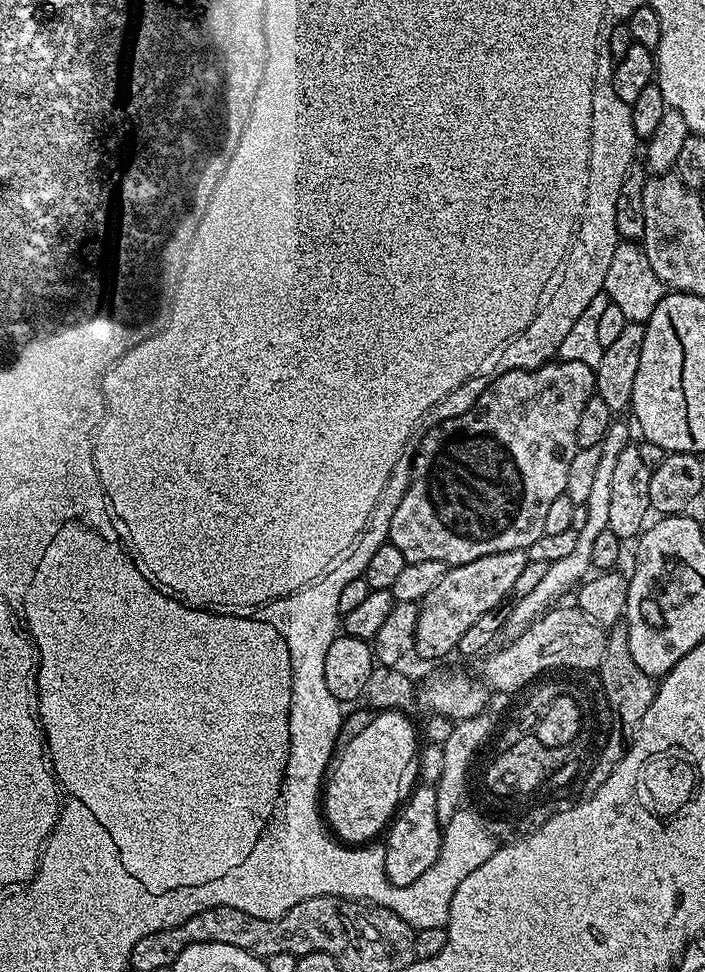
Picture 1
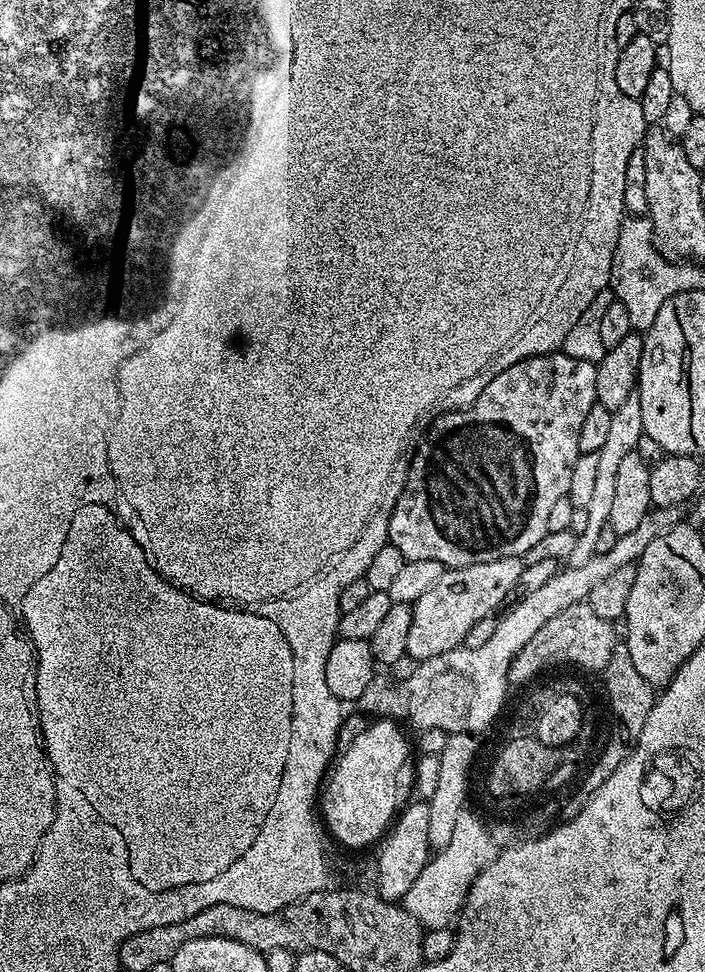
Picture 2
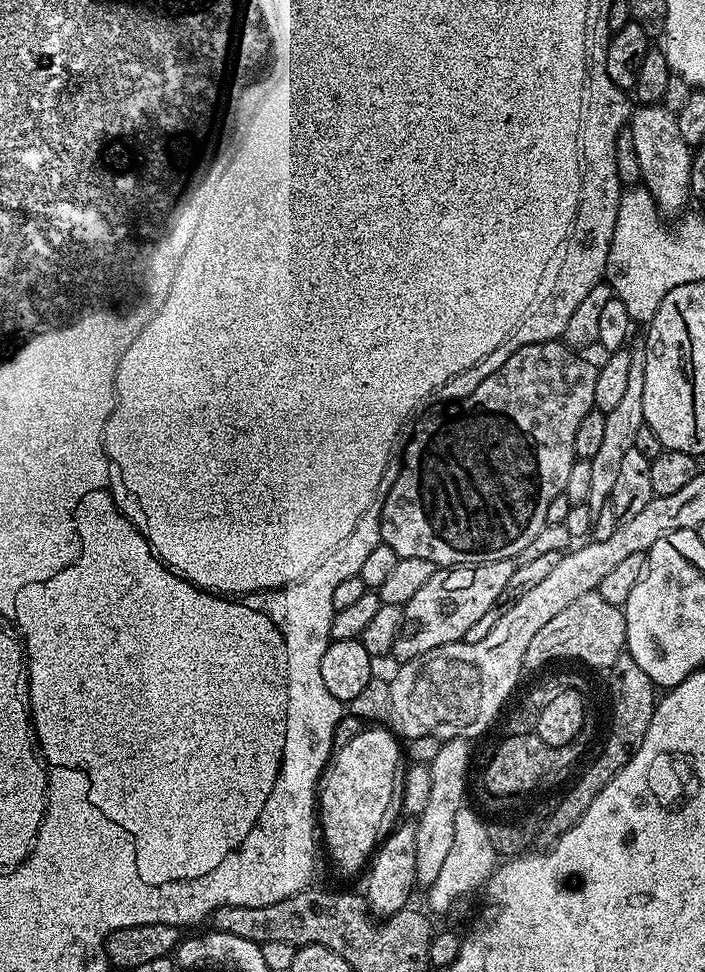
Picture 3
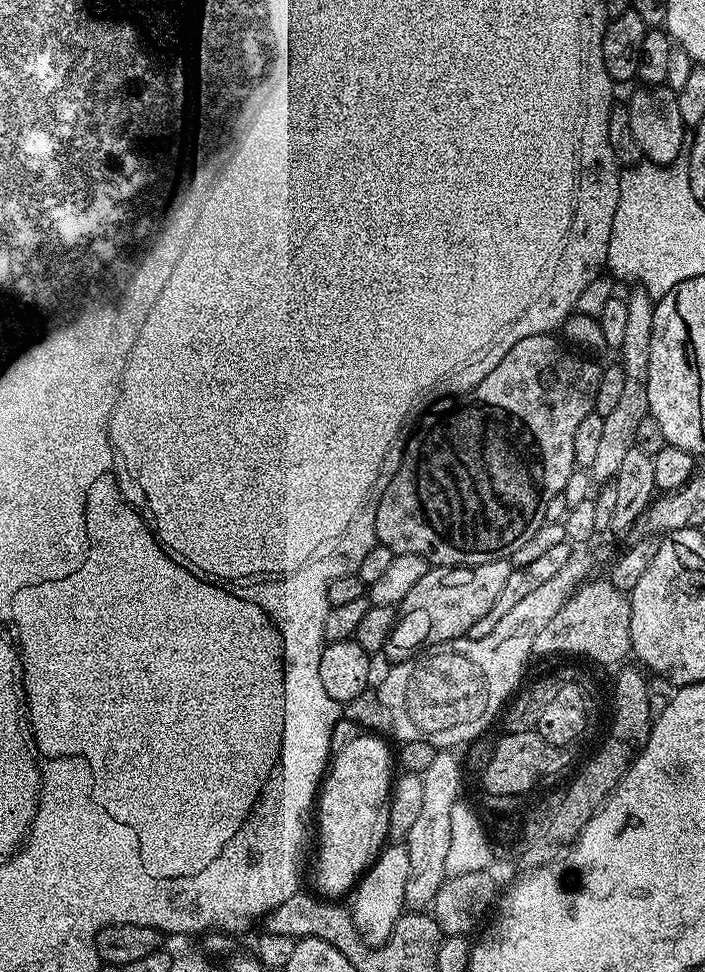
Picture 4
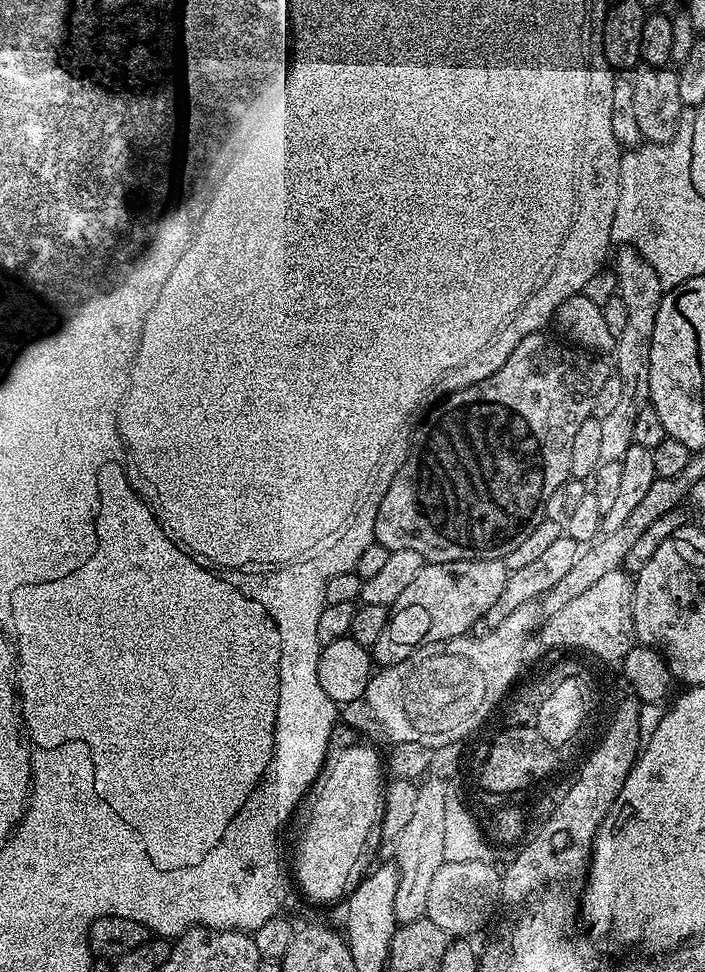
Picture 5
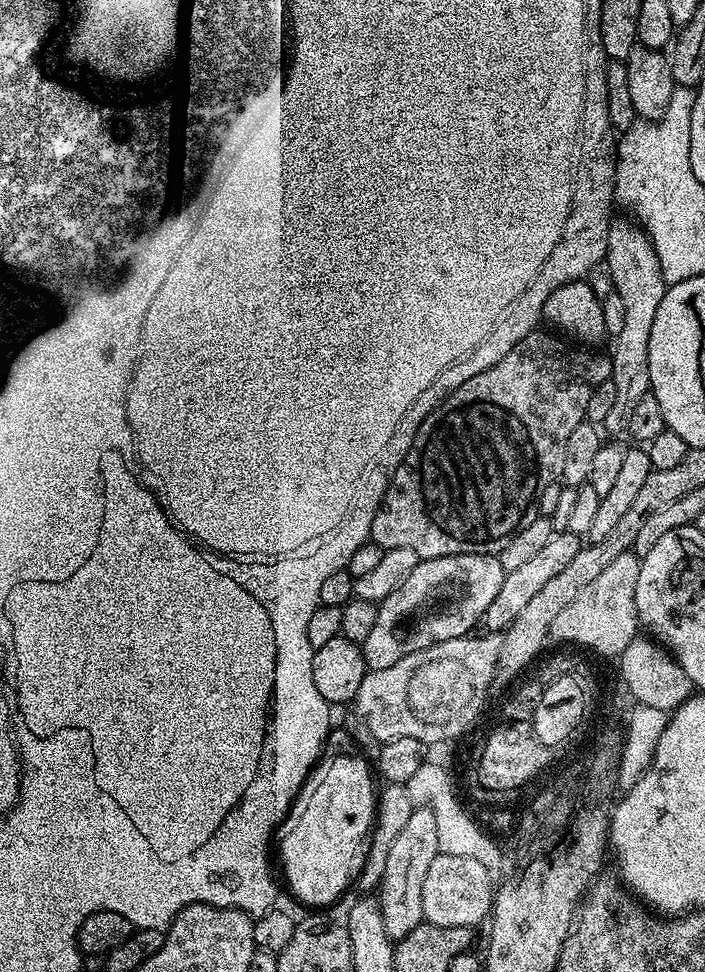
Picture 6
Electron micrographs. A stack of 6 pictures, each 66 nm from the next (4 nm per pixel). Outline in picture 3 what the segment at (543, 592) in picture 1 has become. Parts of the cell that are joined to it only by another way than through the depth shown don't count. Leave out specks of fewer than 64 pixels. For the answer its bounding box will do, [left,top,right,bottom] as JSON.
[586,346,645,513]

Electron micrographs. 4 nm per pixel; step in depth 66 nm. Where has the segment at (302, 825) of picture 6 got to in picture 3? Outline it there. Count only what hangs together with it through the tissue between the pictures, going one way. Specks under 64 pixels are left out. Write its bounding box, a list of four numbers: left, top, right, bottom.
[318,727,401,876]

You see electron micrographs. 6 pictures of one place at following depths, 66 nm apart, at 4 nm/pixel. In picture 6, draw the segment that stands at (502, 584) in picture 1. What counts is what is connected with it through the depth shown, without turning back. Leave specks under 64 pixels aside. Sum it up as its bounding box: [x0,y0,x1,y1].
[364,554,504,672]

